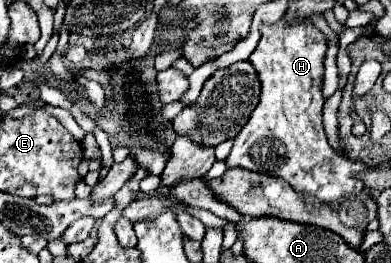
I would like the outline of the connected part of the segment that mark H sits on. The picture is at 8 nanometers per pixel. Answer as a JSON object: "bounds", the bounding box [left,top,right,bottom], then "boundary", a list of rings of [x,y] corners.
{"bounds":[225,20,373,202],"boundary":[[[281,20],[261,26],[261,40],[249,56],[249,62],[259,74],[261,96],[247,126],[233,140],[231,154],[225,160],[227,168],[281,176],[297,192],[317,196],[323,202],[333,202],[347,192],[363,190],[357,172],[373,167],[349,162],[337,154],[329,146],[323,130],[321,84],[325,52],[327,40],[311,20],[295,22],[293,26],[285,26]]]}

